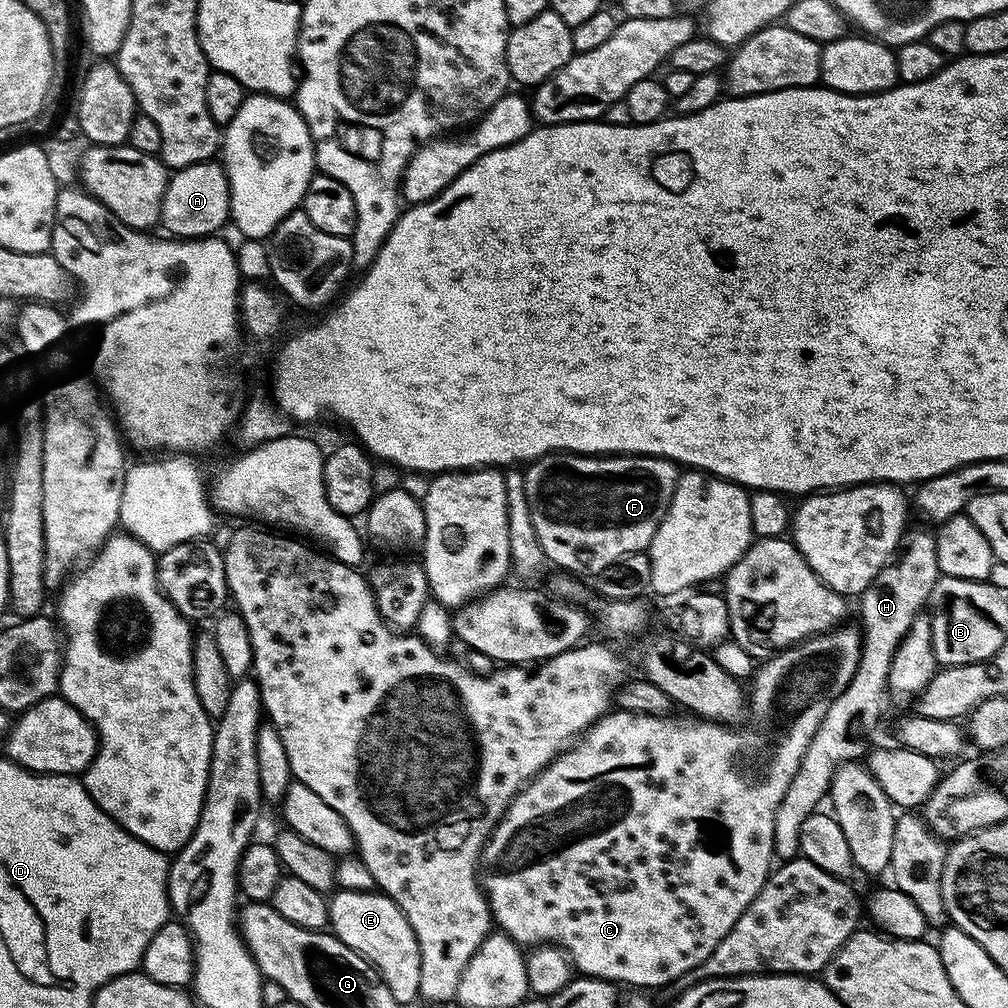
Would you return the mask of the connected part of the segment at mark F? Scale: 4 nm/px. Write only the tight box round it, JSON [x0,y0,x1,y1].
[524,452,681,578]

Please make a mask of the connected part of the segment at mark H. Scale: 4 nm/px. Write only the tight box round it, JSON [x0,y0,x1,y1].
[774,528,940,861]

